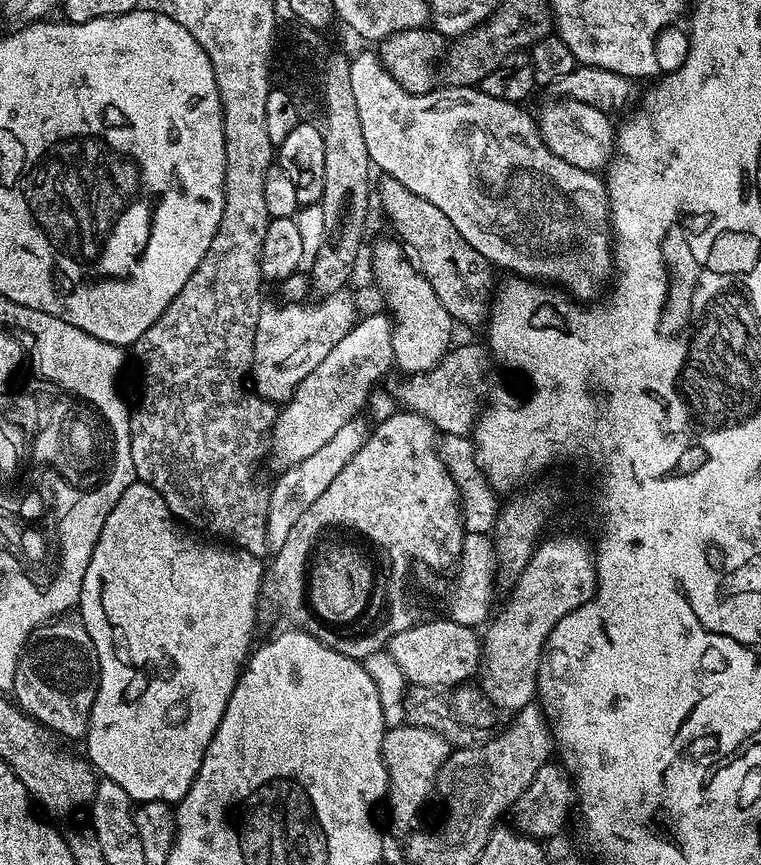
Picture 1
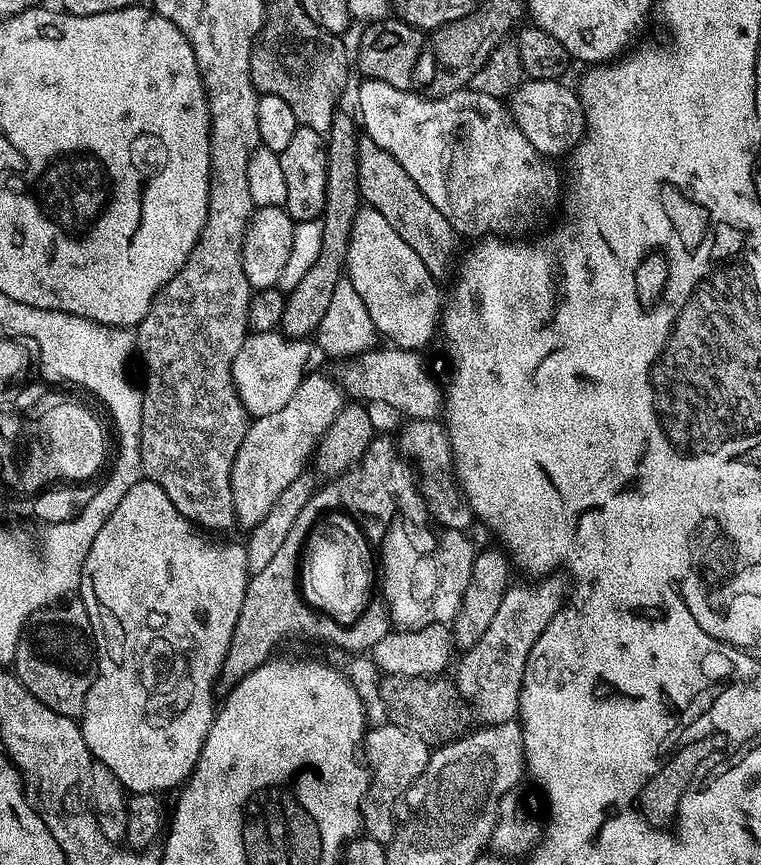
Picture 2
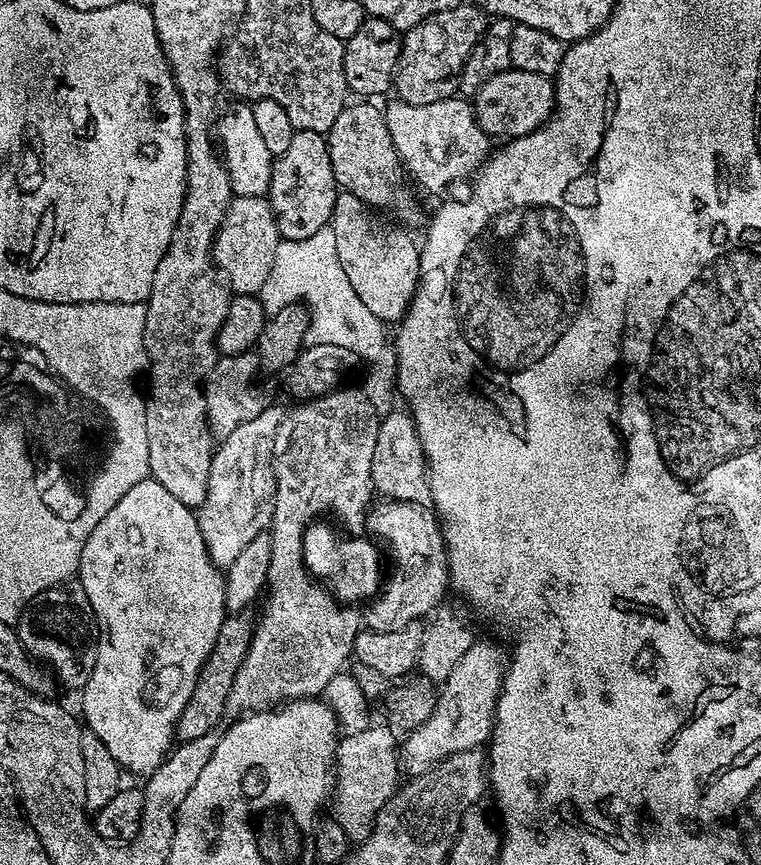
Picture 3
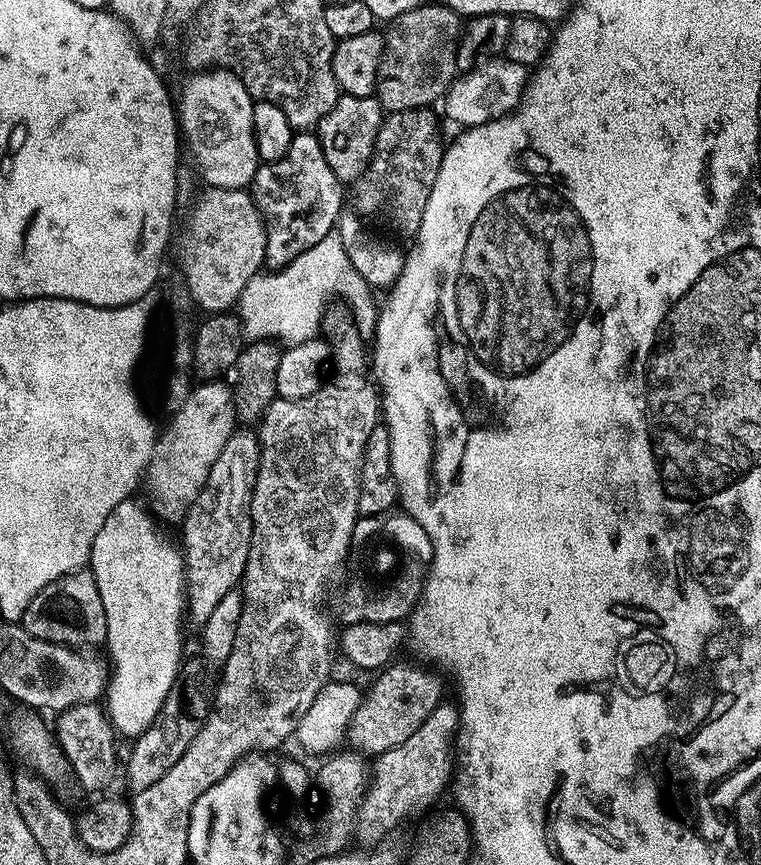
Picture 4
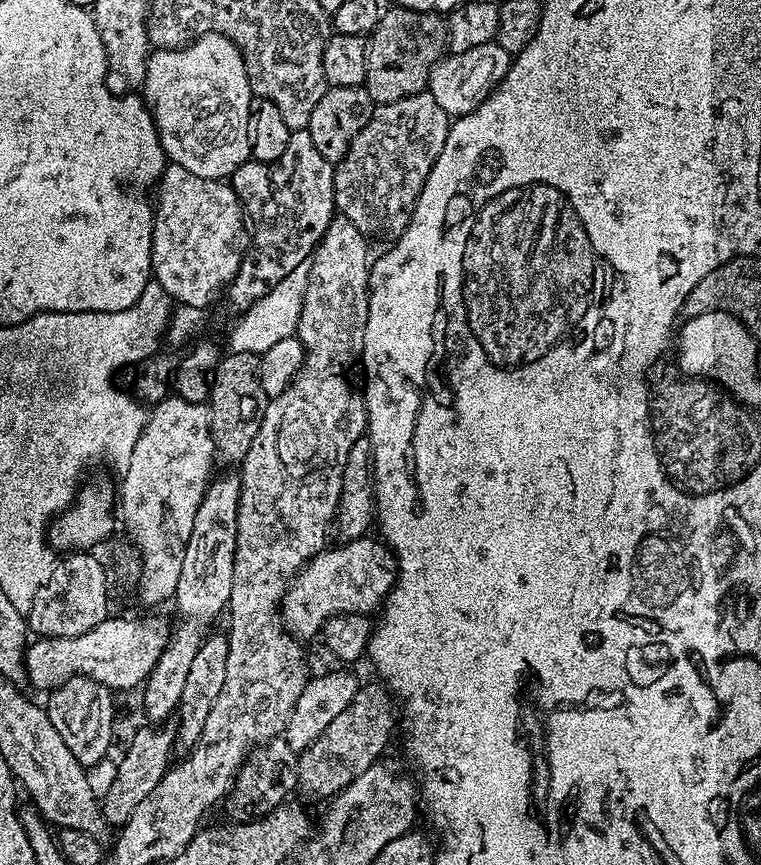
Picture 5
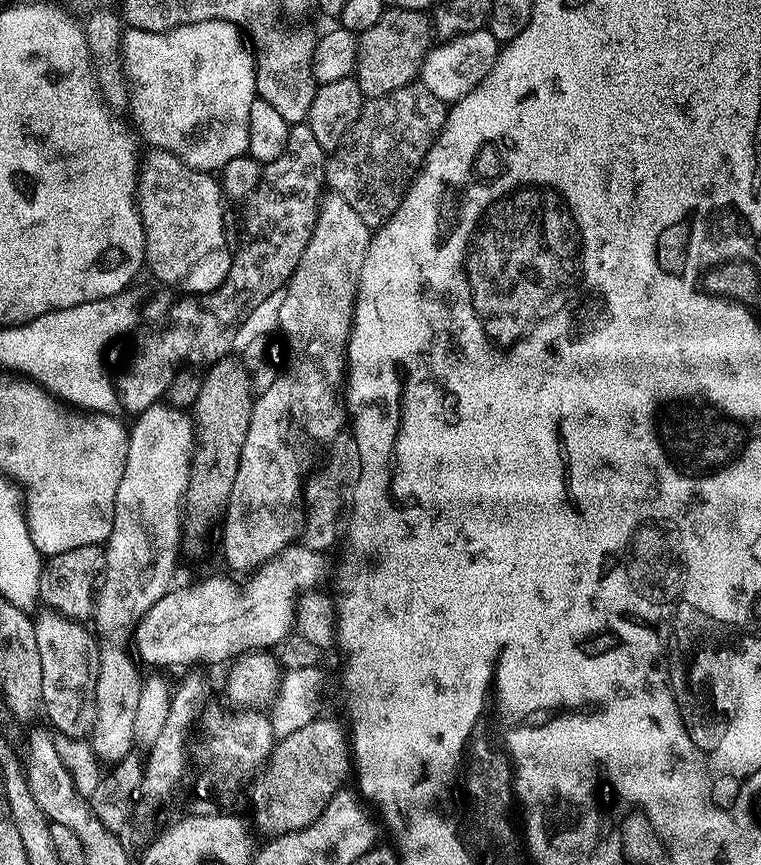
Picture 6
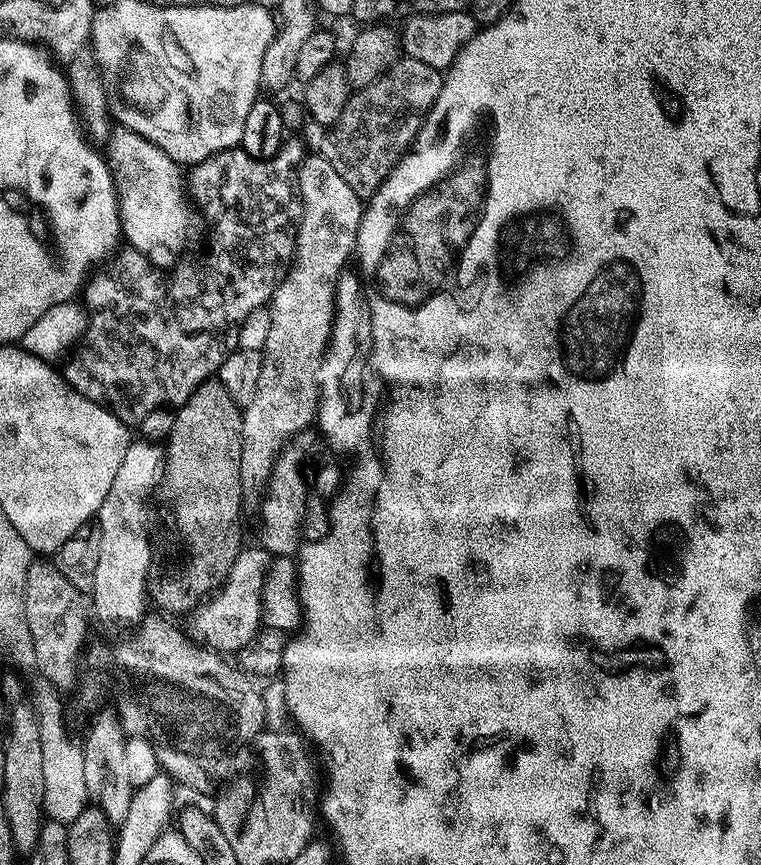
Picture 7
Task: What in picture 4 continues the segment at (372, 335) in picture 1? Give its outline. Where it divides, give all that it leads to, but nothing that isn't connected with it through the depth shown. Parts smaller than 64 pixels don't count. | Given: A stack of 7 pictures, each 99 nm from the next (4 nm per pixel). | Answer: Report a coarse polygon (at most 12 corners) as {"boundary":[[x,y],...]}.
{"boundary":[[233,432],[183,521],[186,612],[243,581],[257,433]]}

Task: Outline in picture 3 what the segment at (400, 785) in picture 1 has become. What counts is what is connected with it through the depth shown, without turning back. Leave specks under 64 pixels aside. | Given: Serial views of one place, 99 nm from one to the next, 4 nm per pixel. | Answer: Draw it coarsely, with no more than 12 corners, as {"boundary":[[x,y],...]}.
{"boundary":[[369,726],[337,743],[330,816],[370,838],[401,783],[398,736]]}

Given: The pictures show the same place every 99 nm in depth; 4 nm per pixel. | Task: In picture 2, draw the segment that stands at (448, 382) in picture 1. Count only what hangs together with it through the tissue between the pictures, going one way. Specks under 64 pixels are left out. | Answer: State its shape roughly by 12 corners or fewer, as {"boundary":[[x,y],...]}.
{"boundary":[[365,350],[338,375],[356,402],[408,420],[442,412],[442,384],[419,351]]}

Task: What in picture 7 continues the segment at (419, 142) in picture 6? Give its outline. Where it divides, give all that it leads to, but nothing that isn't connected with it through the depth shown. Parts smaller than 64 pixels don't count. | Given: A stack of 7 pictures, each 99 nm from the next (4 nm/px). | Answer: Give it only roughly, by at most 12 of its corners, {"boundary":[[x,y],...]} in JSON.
{"boundary":[[401,55],[348,97],[319,155],[367,200],[443,85]]}

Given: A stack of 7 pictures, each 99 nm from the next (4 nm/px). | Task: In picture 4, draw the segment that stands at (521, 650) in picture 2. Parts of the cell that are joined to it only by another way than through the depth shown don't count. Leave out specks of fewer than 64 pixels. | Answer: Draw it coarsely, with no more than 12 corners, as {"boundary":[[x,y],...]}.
{"boundary":[[459,707],[375,757],[354,836],[379,845],[449,787]]}

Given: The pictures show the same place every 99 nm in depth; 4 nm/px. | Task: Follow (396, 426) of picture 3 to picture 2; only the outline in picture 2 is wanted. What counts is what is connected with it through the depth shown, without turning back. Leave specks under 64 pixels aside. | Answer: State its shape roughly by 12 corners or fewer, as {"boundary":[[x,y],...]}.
{"boundary":[[408,420],[398,447],[439,527],[471,529],[448,429]]}

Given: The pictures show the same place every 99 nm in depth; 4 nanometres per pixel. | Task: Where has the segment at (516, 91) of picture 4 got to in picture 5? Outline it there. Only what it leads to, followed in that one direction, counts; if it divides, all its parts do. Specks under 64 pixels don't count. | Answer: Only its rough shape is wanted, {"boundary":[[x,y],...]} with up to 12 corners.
{"boundary":[[498,43],[445,55],[427,91],[449,118],[470,114],[510,70]]}

